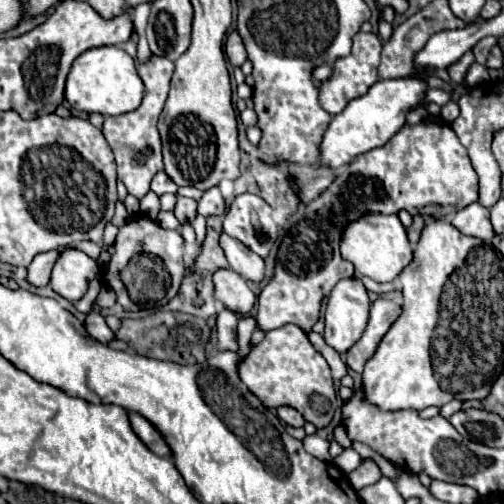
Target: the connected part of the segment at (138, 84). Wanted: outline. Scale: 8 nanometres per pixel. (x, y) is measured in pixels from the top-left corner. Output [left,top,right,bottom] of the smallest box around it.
[65,46,143,116]

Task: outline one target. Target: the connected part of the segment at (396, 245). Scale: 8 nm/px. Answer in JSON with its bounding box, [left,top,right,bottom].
[341,212,413,282]

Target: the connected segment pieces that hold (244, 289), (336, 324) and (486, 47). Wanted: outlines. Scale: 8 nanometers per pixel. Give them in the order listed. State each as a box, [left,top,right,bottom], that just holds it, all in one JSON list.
[[213,270,257,316],[323,276,371,354],[473,36,497,64]]

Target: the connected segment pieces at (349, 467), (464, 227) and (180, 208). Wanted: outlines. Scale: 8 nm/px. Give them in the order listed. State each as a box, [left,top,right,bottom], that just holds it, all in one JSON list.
[[333,448,361,474],[451,202,495,242],[175,198,197,224]]

